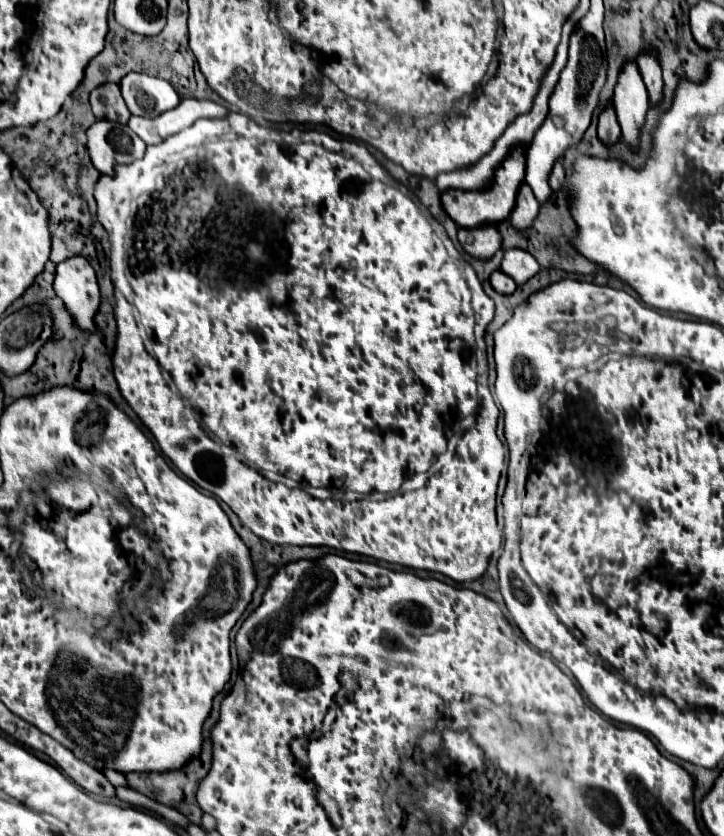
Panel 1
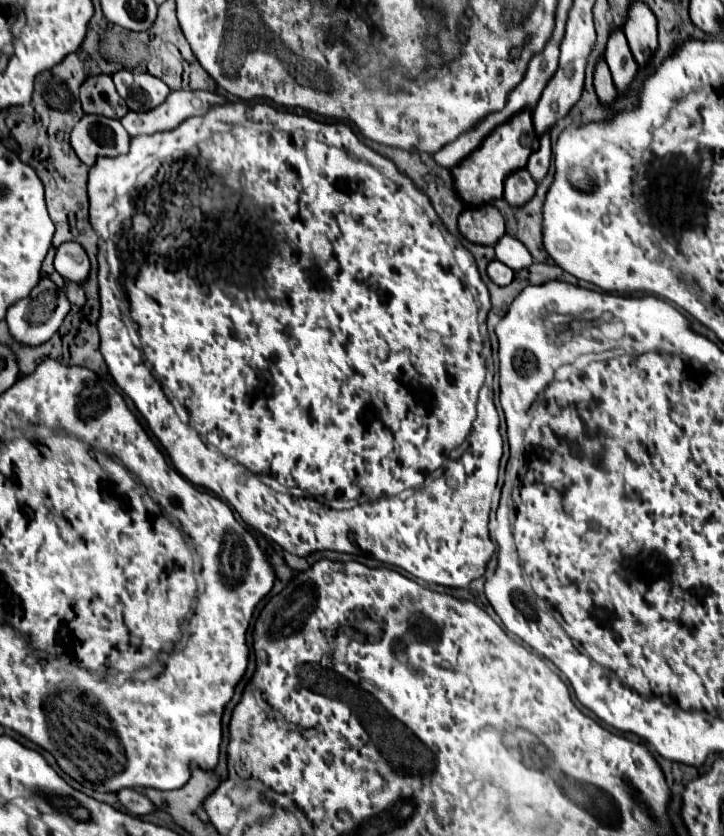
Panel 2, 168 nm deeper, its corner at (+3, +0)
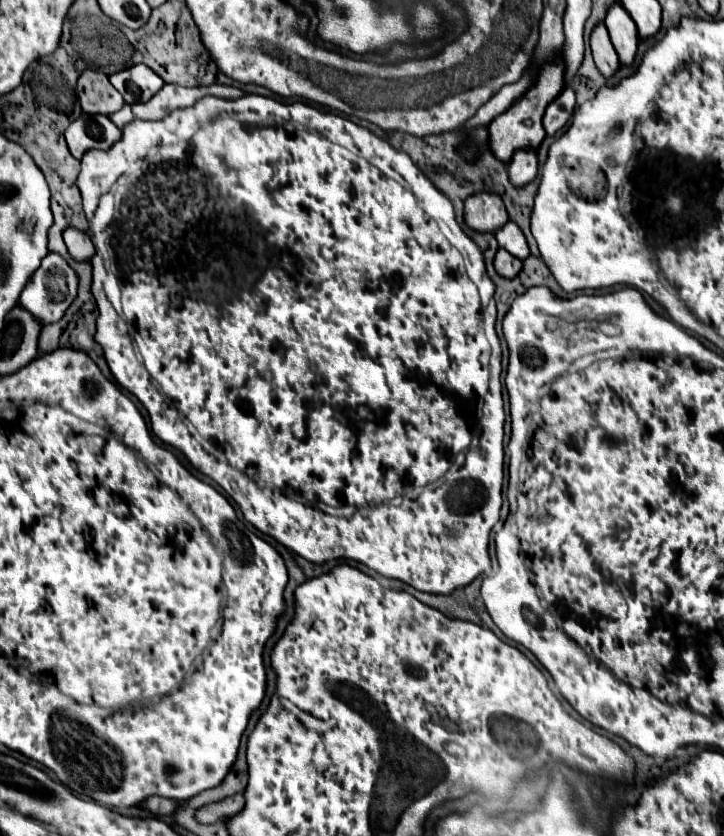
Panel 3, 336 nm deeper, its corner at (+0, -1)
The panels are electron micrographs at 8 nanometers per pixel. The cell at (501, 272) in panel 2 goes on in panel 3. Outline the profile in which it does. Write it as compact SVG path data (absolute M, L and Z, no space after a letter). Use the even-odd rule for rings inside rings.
M498 249L496 259L494 259L494 267L496 267L496 271L498 271L502 277L512 279L512 277L516 277L516 275L520 273L522 261L516 259L516 257L512 257L506 249Z

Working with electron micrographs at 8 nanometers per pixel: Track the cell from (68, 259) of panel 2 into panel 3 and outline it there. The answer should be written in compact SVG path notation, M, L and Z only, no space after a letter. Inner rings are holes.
M66 229L62 235L64 235L64 243L74 259L88 261L94 255L94 245L92 245L88 233L84 233L80 229Z

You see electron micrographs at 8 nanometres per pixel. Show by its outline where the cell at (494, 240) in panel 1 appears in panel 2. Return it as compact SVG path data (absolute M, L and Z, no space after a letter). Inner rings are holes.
M485 204L479 208L467 208L459 216L459 232L473 244L495 246L505 234L505 222L493 204Z

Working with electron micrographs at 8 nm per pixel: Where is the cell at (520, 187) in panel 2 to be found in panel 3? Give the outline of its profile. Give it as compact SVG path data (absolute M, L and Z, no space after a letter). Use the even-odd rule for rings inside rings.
M520 149L512 155L508 163L508 175L512 185L526 185L538 175L538 159L536 151L532 149Z

